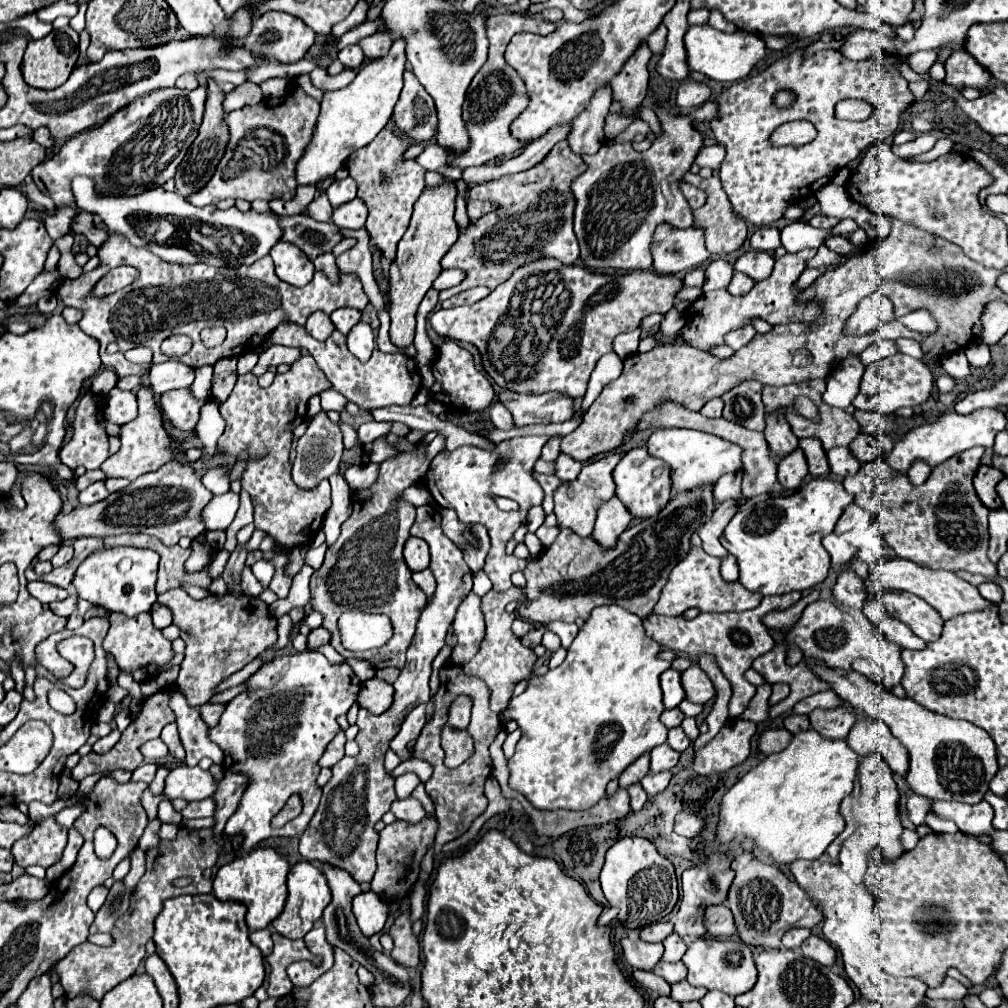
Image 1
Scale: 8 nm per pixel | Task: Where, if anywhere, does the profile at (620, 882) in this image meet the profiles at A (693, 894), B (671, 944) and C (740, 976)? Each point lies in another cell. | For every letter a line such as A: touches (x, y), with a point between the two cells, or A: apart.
A: touches (678, 891)
B: apart
C: apart

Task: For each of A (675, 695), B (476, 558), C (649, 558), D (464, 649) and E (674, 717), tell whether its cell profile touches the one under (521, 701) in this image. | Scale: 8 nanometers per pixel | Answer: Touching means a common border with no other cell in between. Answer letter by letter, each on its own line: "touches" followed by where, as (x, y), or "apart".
A: touches (661, 688)
B: apart
C: touches (615, 605)
D: apart
E: touches (661, 721)

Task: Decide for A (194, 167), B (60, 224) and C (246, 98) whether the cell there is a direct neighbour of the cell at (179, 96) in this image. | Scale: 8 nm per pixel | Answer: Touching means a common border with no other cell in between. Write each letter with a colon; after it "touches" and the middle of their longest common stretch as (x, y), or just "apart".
A: touches (197, 130)
B: touches (74, 215)
C: apart

